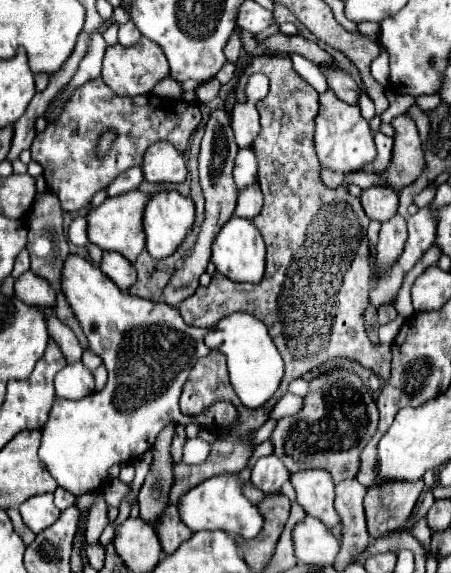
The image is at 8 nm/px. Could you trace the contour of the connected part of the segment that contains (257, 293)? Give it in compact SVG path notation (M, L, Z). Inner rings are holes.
M263 54L255 56L241 74L237 82L239 102L247 100L245 84L253 72L261 72L269 78L269 94L255 104L261 114L261 132L253 140L253 152L259 162L257 182L265 196L263 210L257 218L253 218L253 224L263 234L267 246L265 274L257 284L241 284L223 274L213 274L209 286L199 286L191 298L179 304L179 312L187 324L199 328L215 326L221 318L233 312L247 312L259 318L265 326L269 326L269 334L287 364L287 372L277 394L265 406L251 410L237 398L229 382L227 360L221 352L213 350L207 358L193 366L183 386L181 410L185 414L199 414L213 400L225 398L235 404L237 418L233 424L218 429L219 436L211 446L211 456L203 464L187 466L181 462L173 466L169 504L177 504L179 496L187 492L187 488L193 488L207 478L225 472L241 472L255 450L255 444L247 439L248 434L265 424L271 408L283 394L287 394L289 384L303 374L335 358L355 360L361 366L371 368L383 380L387 380L391 373L391 345L371 344L363 322L363 312L369 304L371 280L367 240L369 218L359 198L353 198L345 184L329 188L319 176L321 166L313 146L313 120L319 110L319 94L293 70L287 56Z

